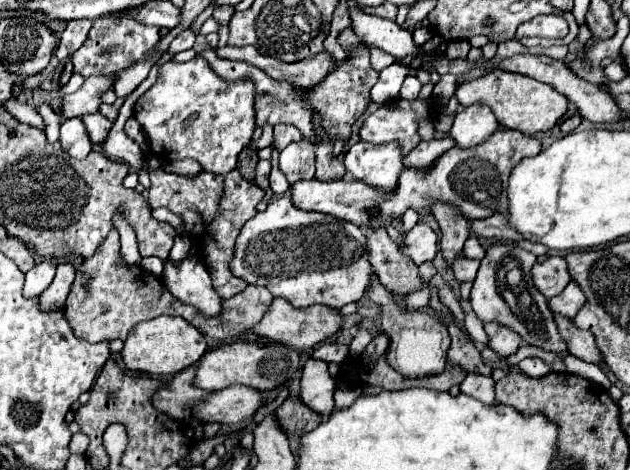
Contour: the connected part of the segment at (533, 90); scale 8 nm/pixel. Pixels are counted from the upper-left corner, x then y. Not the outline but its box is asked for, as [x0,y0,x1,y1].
[456,72,568,136]

